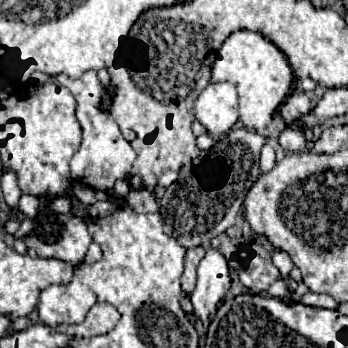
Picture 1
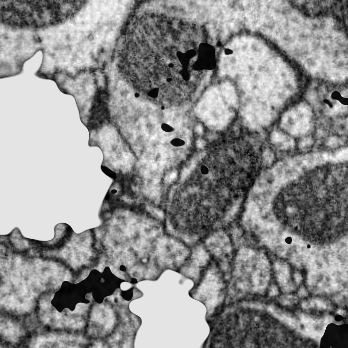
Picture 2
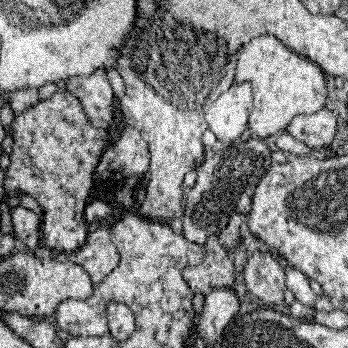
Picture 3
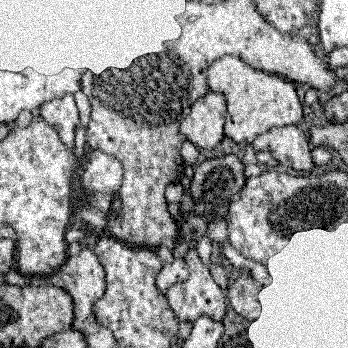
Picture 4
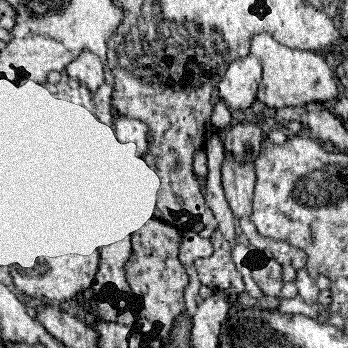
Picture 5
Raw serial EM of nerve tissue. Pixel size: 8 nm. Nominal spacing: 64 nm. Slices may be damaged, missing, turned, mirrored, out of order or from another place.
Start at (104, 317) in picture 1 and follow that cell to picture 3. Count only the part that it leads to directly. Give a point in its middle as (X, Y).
(120, 319)

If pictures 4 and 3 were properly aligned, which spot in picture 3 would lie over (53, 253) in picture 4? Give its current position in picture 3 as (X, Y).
(73, 229)

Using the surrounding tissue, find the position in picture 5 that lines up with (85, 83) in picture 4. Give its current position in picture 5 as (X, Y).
(112, 50)

